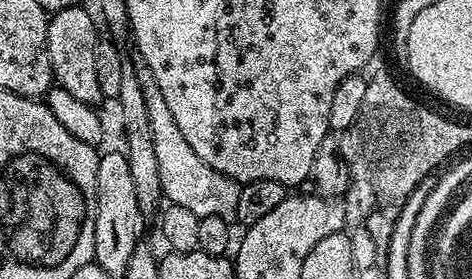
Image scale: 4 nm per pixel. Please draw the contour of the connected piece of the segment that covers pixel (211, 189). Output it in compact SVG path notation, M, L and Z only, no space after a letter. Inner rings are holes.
M135 51L130 54L133 63L133 72L144 96L145 109L148 112L150 130L153 131L154 155L157 156L158 175L161 178L161 187L164 198L175 206L188 208L199 218L205 215L215 215L217 218L225 219L229 223L235 221L238 196L240 195L241 183L229 179L227 175L221 175L214 171L203 159L190 147L181 134L180 127L173 120L169 107L166 106L165 95L150 70L149 63L144 57Z

